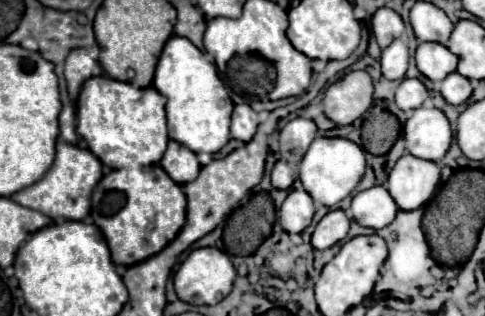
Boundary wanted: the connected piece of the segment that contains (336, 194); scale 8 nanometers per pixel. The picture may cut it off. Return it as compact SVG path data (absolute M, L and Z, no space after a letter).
M316 137L312 141L310 149L306 151L304 159L298 165L300 181L302 181L304 189L312 195L314 201L318 201L318 203L322 203L326 207L334 207L338 201L348 197L348 193L362 179L364 169L366 169L364 151L356 143L350 143L348 139L338 139L338 137L336 139Z

